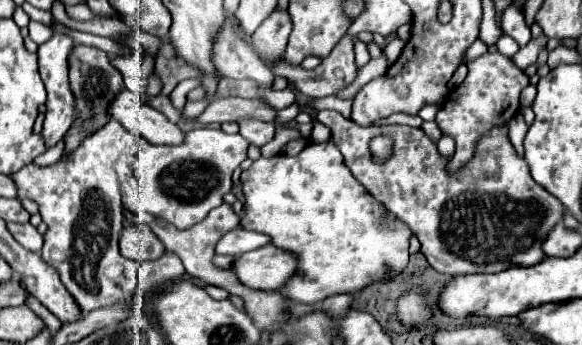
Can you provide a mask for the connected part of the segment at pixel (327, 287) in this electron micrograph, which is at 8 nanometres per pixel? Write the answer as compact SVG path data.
M311 143L299 155L285 157L275 155L271 159L257 159L249 171L241 173L245 209L241 227L271 237L271 243L293 253L297 259L297 271L279 289L283 297L313 305L331 295L355 293L379 279L387 269L403 271L409 261L409 237L411 231L399 219L383 223L383 207L355 181L351 171L343 163L341 151L331 143Z

